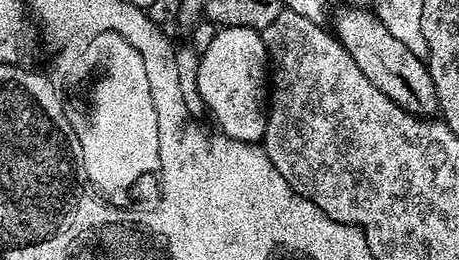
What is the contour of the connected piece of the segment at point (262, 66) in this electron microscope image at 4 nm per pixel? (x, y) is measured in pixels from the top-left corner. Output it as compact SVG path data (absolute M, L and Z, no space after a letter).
M240 25L220 28L213 43L205 47L198 60L199 74L195 77L195 85L199 88L200 99L215 116L219 124L216 126L226 137L262 142L269 108L269 58L262 32Z

